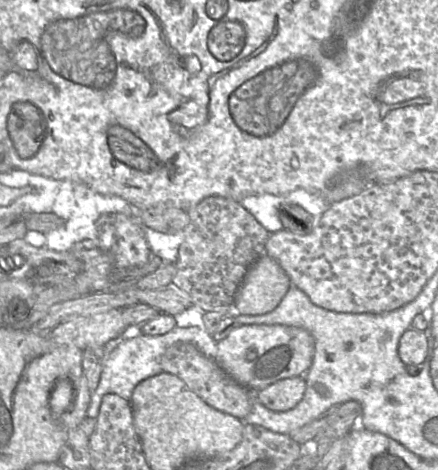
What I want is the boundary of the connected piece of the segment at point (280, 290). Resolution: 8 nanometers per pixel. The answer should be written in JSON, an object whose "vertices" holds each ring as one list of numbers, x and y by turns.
{"vertices":[[267,254,249,268,233,302,236,313,262,315,273,311,291,286,291,280,279,263]]}

